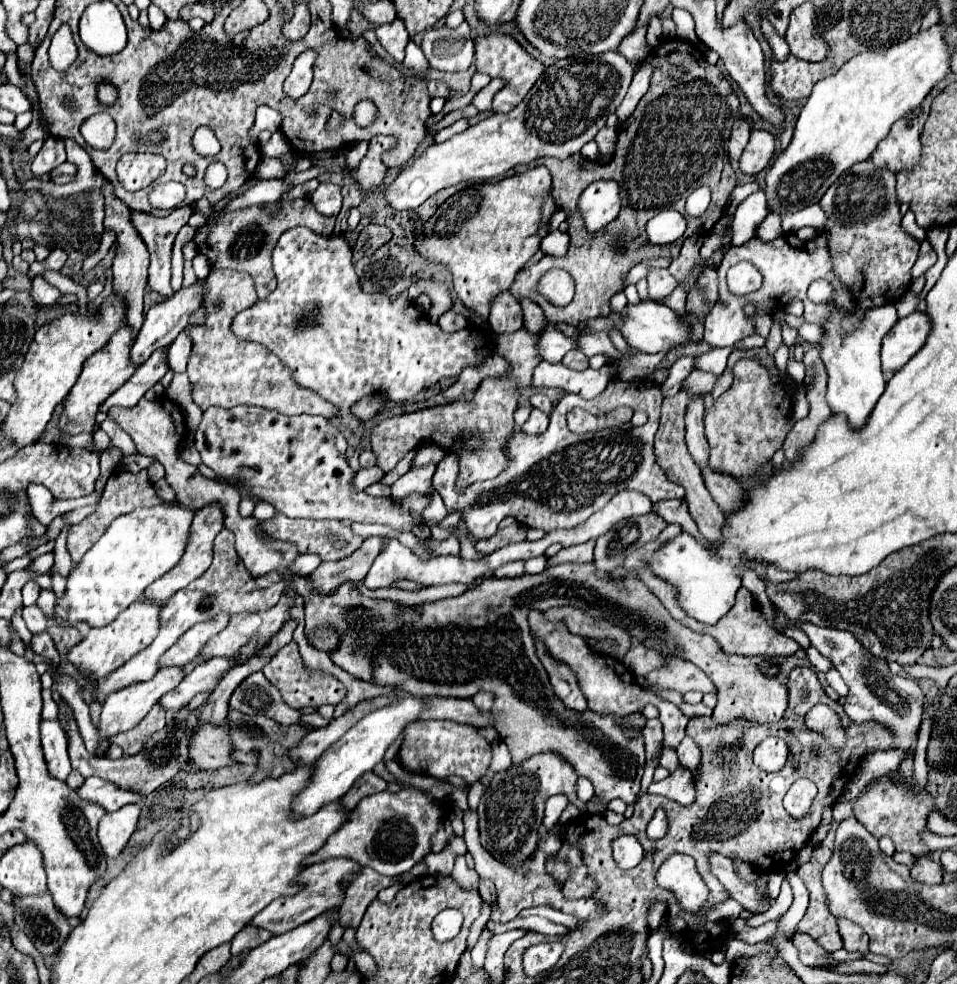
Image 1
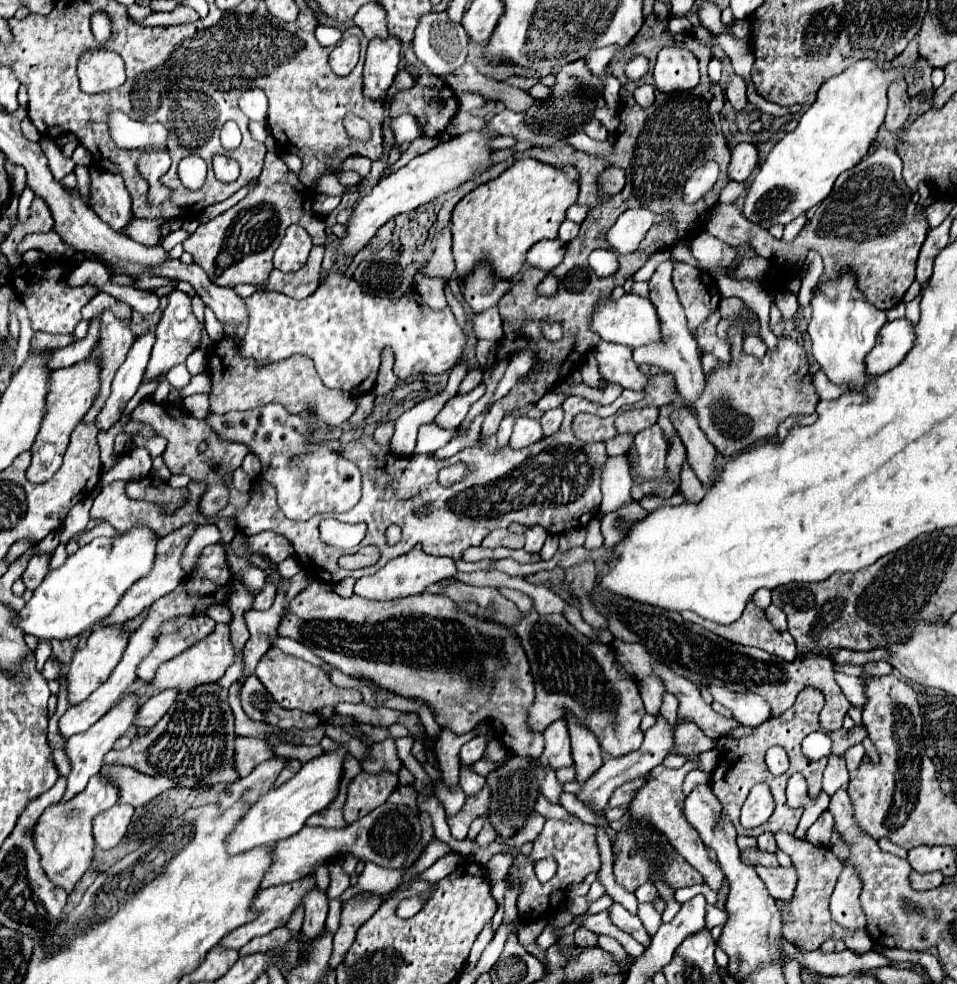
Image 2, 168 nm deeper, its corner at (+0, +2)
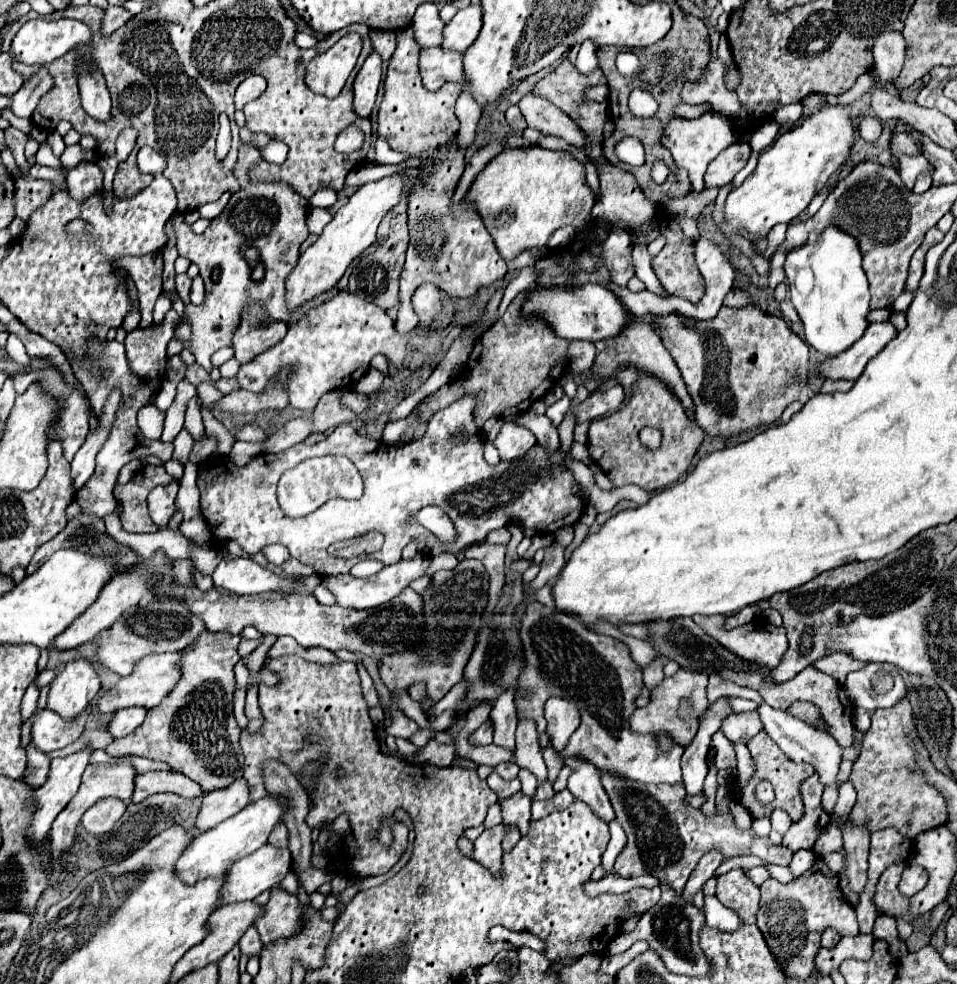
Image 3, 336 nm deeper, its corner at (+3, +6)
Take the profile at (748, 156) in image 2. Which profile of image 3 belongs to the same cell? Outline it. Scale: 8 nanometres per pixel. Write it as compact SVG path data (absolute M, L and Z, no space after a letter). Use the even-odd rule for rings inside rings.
M734 142L732 146L724 148L712 164L708 164L708 172L704 176L704 182L708 188L714 186L726 186L736 172L740 172L750 158L750 144L748 142Z

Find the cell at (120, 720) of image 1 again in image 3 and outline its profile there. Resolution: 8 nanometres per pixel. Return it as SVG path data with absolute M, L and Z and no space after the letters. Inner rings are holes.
M88 744L88 746L84 746L82 750L78 750L78 752L70 754L70 756L54 758L54 760L52 760L52 766L50 766L50 772L48 772L48 780L46 780L46 784L40 786L38 792L36 792L38 808L36 808L36 814L32 816L32 822L30 822L30 828L28 828L28 838L30 838L34 844L46 842L52 820L60 814L60 810L66 808L66 804L68 804L68 802L74 798L74 794L78 792L82 772L84 772L84 768L90 764L92 752L94 752L94 748Z

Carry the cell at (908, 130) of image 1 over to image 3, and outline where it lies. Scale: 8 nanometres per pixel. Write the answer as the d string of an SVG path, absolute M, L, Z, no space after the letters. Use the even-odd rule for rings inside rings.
M882 32L872 48L874 70L884 88L892 88L904 66L904 36L900 32Z

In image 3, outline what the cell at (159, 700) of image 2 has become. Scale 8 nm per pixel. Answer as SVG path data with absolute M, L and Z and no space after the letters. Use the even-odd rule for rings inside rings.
M132 706L132 708L124 708L124 710L118 710L108 726L108 732L114 736L114 738L122 738L122 736L128 736L130 732L134 732L146 718L148 714L148 708L142 708L142 706Z

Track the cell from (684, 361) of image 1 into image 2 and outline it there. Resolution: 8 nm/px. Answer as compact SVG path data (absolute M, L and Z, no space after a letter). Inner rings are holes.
M630 434L617 435L615 438L608 440L606 445L606 451L609 456L625 455L631 443L633 442L634 436Z

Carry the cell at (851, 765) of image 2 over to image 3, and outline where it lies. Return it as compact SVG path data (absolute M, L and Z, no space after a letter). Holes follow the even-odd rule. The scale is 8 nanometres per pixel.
M850 781L843 783L839 787L839 796L832 814L840 816L840 820L844 822L848 812L854 806L857 798L857 792Z

